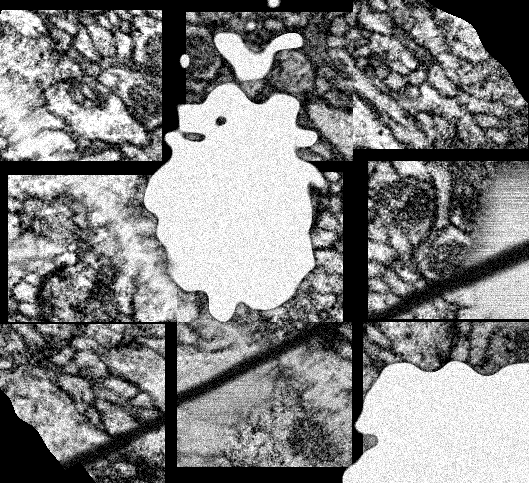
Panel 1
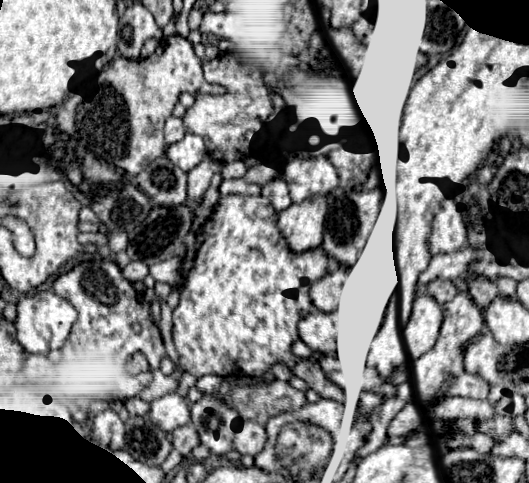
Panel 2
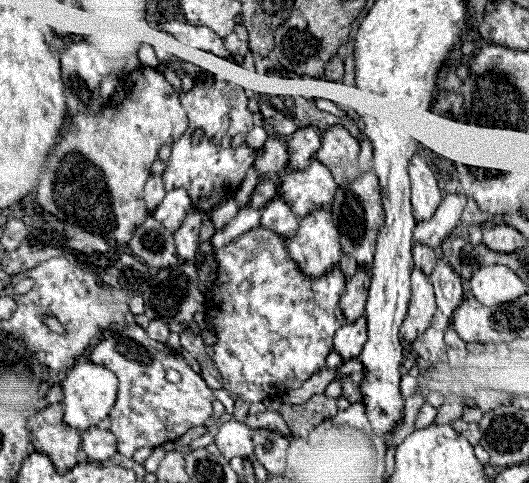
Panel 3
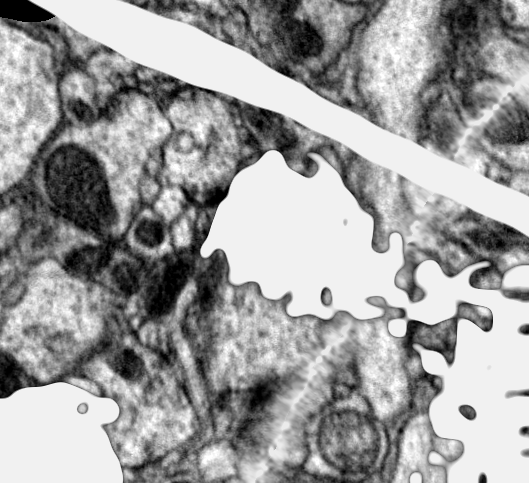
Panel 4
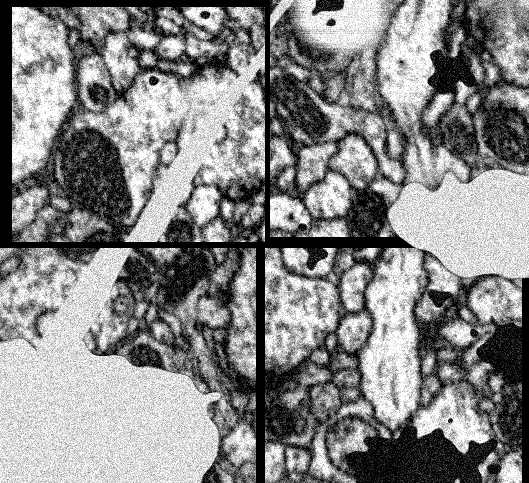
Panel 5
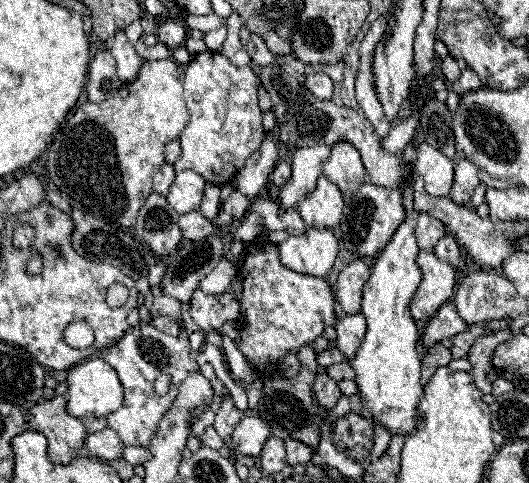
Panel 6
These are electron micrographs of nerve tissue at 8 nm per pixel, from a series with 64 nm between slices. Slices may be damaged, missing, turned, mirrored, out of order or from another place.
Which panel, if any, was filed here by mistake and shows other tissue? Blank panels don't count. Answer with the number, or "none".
1

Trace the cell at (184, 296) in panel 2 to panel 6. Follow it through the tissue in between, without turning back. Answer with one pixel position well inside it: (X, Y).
(282, 310)

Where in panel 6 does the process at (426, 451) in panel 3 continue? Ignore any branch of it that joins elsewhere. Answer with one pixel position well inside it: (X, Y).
(440, 464)

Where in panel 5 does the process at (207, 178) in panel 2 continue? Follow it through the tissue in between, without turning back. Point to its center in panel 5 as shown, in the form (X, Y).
(217, 237)

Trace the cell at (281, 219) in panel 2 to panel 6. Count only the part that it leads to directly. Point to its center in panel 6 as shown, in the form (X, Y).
(315, 253)

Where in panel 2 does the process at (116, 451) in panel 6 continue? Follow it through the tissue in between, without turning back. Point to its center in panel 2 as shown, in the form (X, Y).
(38, 369)

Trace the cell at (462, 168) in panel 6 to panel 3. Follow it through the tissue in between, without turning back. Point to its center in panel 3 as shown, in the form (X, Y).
(448, 218)

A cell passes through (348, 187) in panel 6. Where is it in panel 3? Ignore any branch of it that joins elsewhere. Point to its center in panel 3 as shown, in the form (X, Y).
(339, 153)

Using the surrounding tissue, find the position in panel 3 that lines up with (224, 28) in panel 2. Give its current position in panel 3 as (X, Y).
(200, 42)

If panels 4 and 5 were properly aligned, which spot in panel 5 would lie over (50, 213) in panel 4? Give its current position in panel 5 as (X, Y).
(65, 200)

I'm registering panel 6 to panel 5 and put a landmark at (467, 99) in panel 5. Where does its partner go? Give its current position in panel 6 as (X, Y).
(445, 99)

